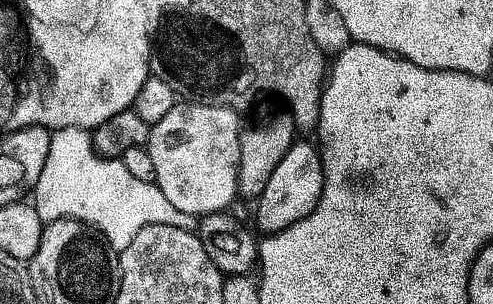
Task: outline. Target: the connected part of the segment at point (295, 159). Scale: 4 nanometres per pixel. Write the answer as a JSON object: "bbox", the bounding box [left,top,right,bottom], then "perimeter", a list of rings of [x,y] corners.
{"bbox":[255,145,324,235],"perimeter":[[[293,145],[286,159],[278,163],[277,171],[271,176],[270,183],[267,183],[256,205],[255,228],[260,228],[261,234],[271,235],[286,231],[294,227],[294,223],[306,220],[318,207],[324,187],[324,167],[319,148],[312,145]]]}

